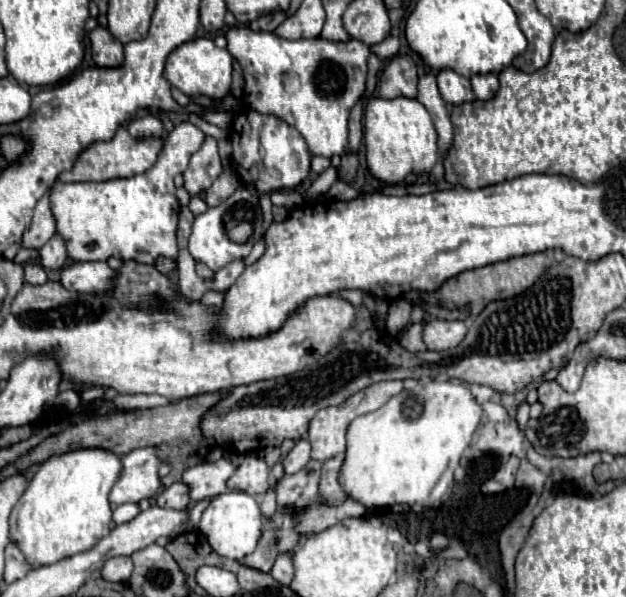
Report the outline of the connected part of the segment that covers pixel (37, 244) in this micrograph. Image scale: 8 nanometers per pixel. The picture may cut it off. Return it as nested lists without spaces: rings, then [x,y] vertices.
[[[46,192],[40,198],[40,202],[36,204],[34,218],[32,218],[32,224],[30,224],[30,230],[28,230],[28,238],[26,238],[26,234],[22,236],[22,248],[40,250],[54,234],[56,234],[56,220],[52,216],[50,198],[48,198],[48,192]]]

